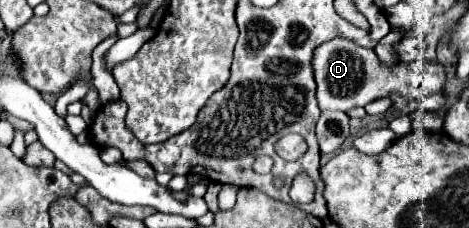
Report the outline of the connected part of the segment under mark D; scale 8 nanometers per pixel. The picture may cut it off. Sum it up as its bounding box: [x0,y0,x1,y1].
[313,40,445,112]

